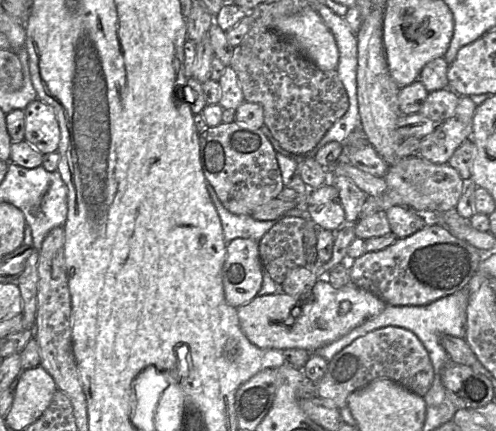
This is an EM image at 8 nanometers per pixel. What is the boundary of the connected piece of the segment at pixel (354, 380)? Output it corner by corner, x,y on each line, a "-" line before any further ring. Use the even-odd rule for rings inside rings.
386,326
355,339
328,362
324,376
317,382
318,396
331,399
342,409
347,407
347,398
352,392
377,378
392,379
422,397
429,391
434,369
427,350
412,331

